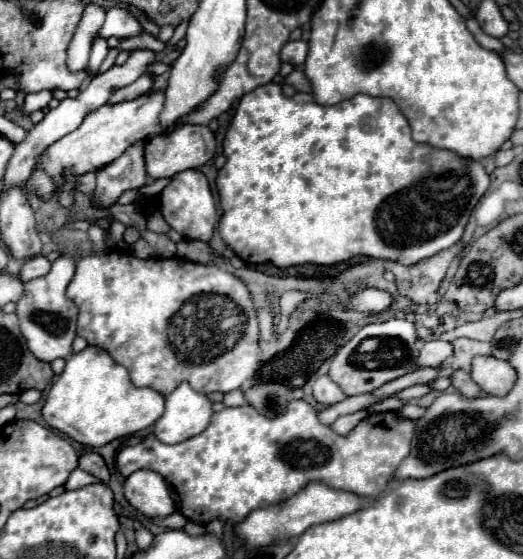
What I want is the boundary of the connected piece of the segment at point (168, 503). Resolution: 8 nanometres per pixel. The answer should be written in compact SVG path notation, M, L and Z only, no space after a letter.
M154 471L132 473L124 483L124 495L128 503L146 517L164 519L176 511L164 479Z

